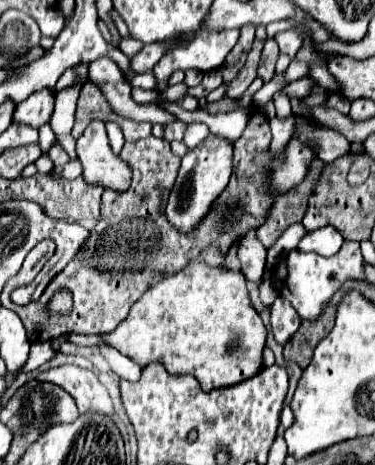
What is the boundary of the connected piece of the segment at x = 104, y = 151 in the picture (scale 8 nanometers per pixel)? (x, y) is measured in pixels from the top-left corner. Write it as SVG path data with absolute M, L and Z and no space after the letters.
M93 121L85 133L77 139L77 159L83 165L83 179L89 185L101 185L103 189L111 189L123 193L131 185L131 169L121 161L121 157L113 155L105 125L101 121Z

